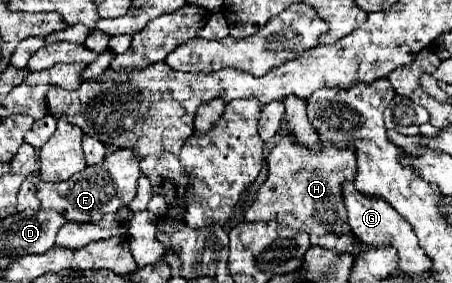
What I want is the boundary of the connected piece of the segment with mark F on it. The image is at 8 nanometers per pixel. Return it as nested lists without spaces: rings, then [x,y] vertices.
[[[119,148],[101,164],[87,166],[83,172],[73,174],[65,182],[39,182],[37,198],[41,208],[59,212],[67,222],[99,222],[105,214],[117,212],[135,198],[137,178],[141,174],[139,162],[133,162],[129,156],[135,156],[131,148]]]

